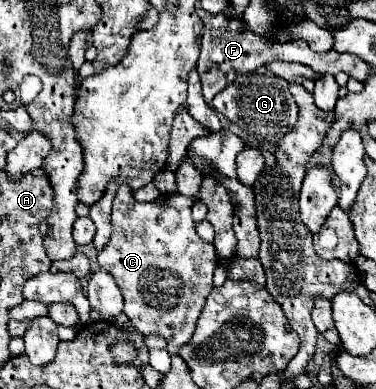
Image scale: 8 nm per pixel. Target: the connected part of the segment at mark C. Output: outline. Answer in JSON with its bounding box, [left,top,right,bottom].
[97,184,219,356]

